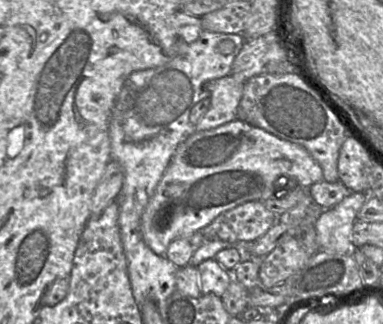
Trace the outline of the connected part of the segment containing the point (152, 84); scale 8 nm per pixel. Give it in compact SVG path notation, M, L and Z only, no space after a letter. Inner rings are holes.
M203 30L198 39L192 43L178 38L176 52L168 62L155 68L131 73L125 80L116 99L109 124L109 137L112 160L120 164L124 173L123 185L115 201L119 206L120 236L127 260L127 269L132 290L136 290L136 283L138 283L138 276L134 264L135 246L137 243L138 250L142 246L138 244L138 233L140 233L139 217L144 211L144 205L152 193L154 193L177 146L191 132L189 121L191 109L199 101L210 98L210 93L202 88L203 84L207 81L219 79L231 74L232 64L244 43L245 39L242 34L217 33L207 30ZM226 40L234 43L234 50L232 53L222 54L219 51L219 43Z

